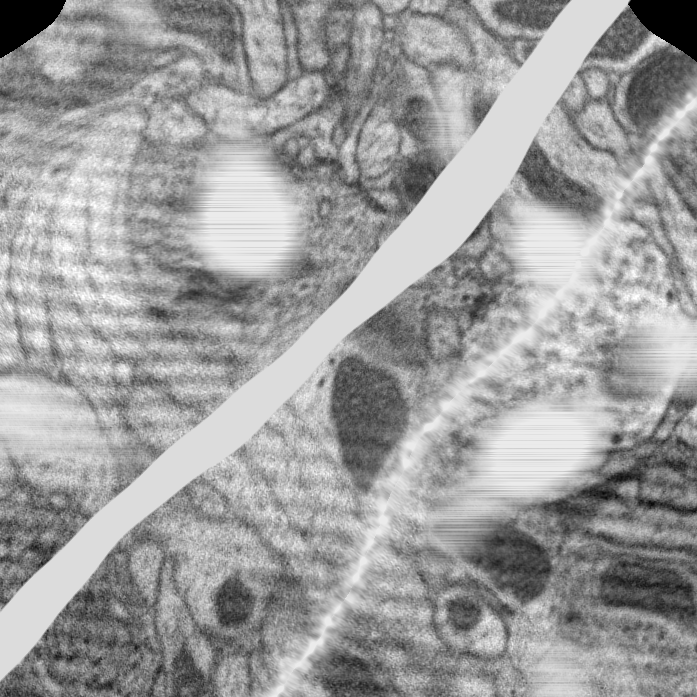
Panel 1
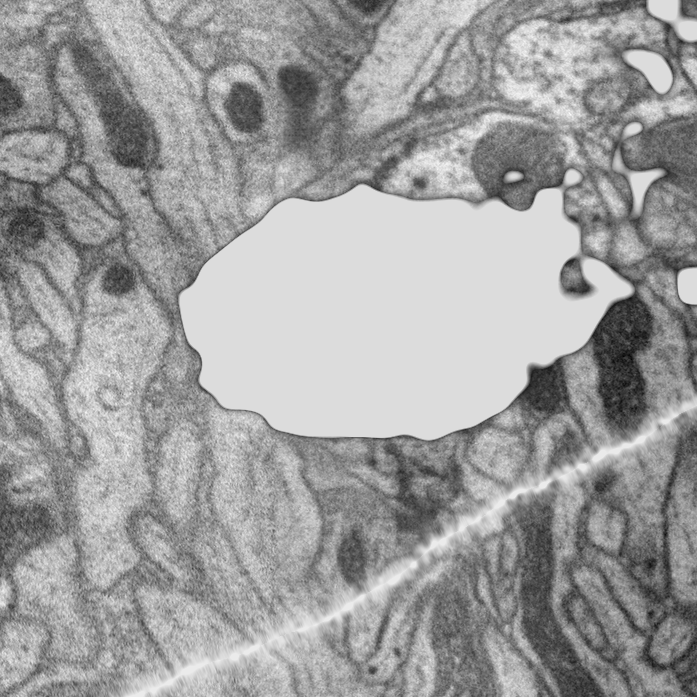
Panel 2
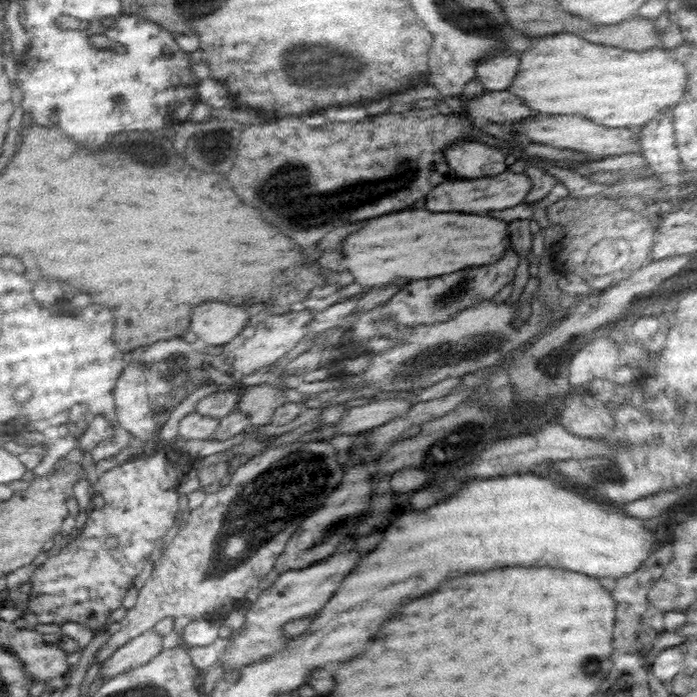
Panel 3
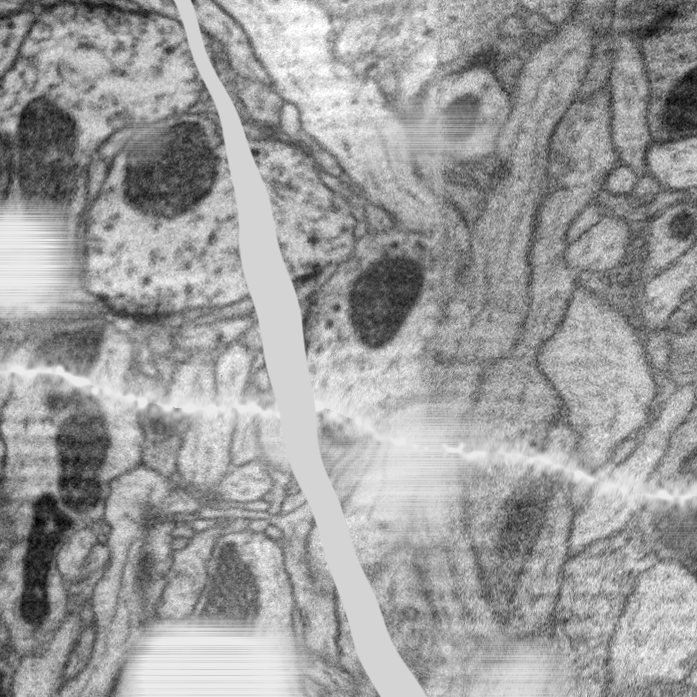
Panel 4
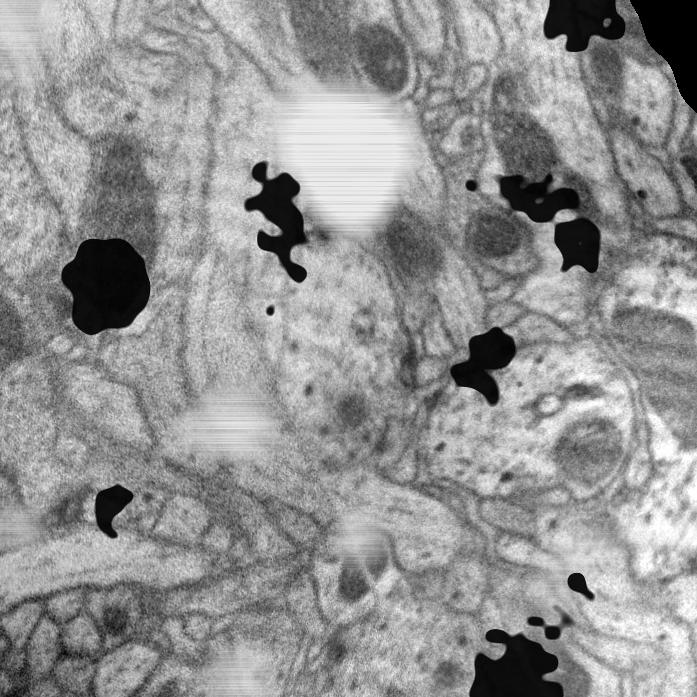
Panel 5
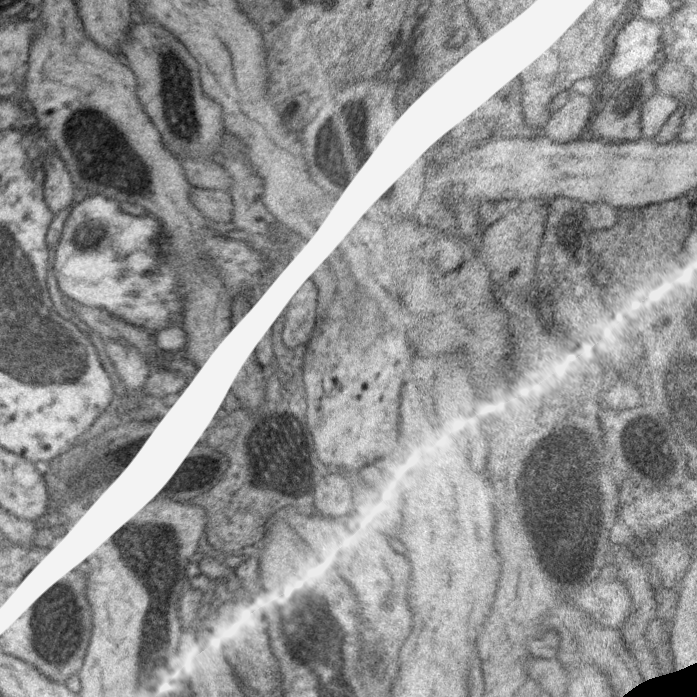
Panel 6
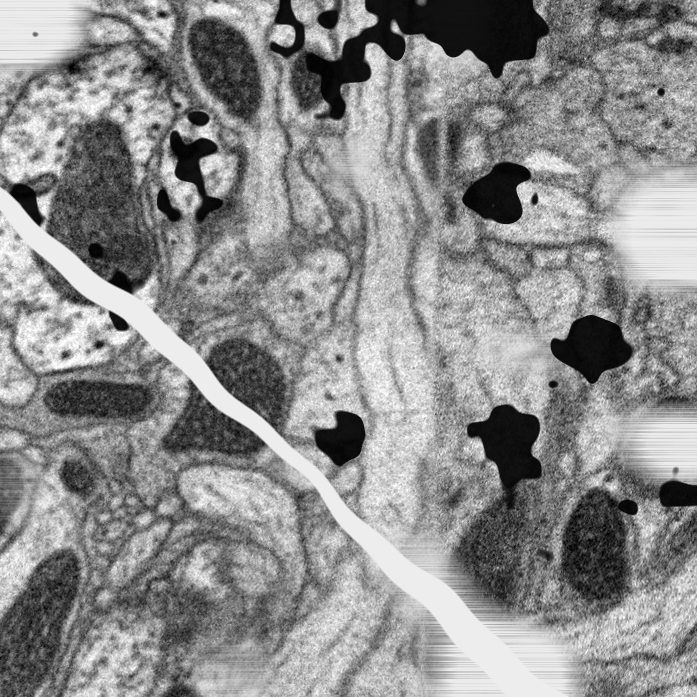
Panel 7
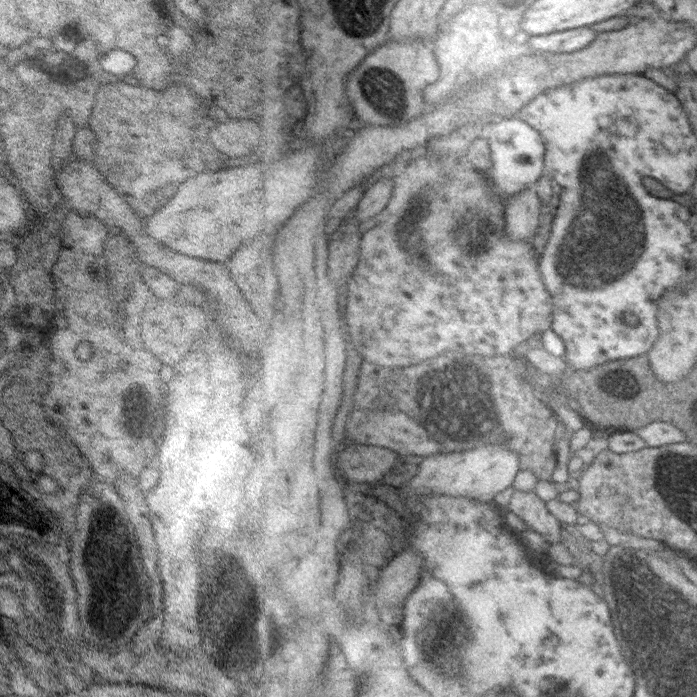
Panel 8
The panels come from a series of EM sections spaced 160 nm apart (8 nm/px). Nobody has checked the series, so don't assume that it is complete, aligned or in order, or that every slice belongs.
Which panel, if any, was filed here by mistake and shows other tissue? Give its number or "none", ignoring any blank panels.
3

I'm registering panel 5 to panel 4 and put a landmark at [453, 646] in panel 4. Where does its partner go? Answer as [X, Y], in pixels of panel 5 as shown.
[143, 103]

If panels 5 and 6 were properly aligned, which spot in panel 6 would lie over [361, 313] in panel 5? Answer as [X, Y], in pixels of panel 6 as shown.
[330, 395]

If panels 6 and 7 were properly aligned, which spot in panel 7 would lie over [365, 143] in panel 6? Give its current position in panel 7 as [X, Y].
[461, 158]

